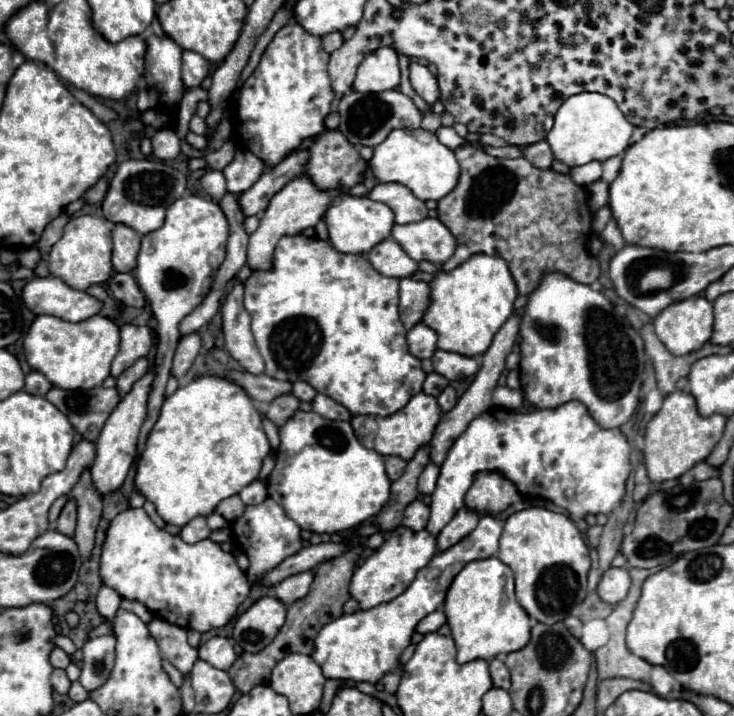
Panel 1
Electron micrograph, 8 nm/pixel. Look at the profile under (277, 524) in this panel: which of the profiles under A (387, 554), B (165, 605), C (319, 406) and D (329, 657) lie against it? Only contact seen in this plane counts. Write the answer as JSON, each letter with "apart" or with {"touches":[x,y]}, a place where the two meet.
{"A":"apart","B":{"touches":[247,578]},"C":"apart","D":"apart"}

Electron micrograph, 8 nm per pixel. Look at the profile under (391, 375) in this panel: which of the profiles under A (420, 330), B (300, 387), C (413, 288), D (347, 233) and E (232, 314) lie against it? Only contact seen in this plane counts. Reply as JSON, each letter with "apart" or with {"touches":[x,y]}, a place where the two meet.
{"A":{"touches":[408,347]},"B":{"touches":[306,382]},"C":{"touches":[398,307]},"D":{"touches":[343,252]},"E":{"touches":[251,328]}}

